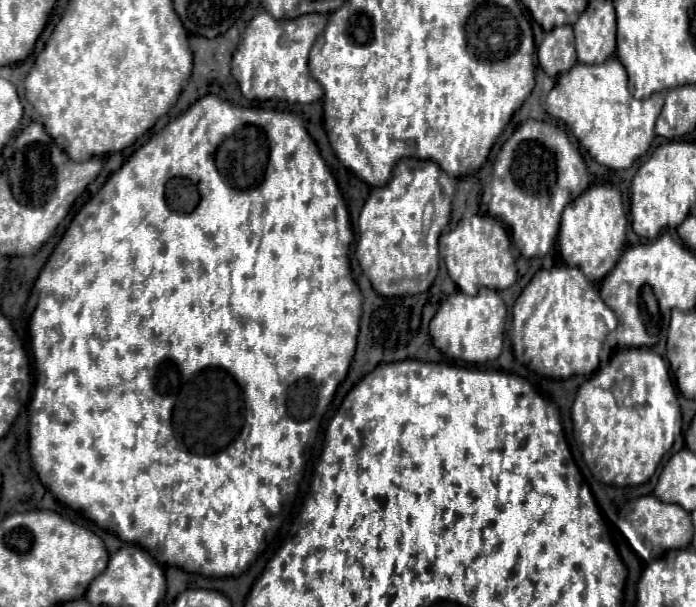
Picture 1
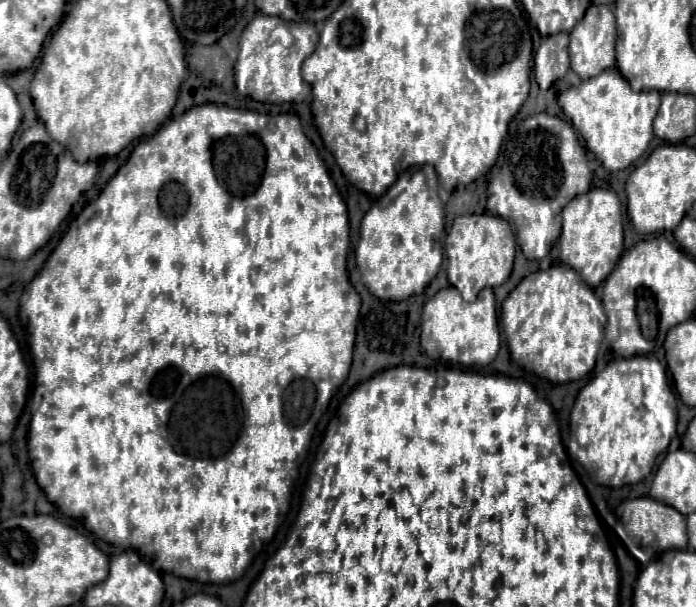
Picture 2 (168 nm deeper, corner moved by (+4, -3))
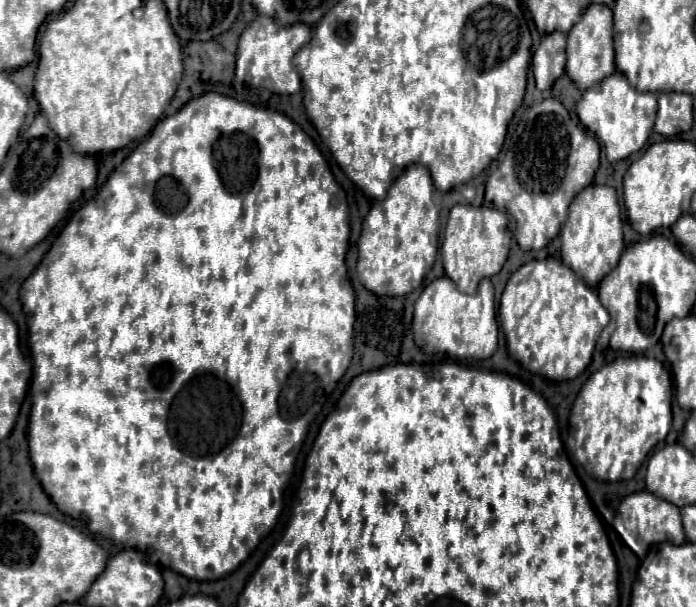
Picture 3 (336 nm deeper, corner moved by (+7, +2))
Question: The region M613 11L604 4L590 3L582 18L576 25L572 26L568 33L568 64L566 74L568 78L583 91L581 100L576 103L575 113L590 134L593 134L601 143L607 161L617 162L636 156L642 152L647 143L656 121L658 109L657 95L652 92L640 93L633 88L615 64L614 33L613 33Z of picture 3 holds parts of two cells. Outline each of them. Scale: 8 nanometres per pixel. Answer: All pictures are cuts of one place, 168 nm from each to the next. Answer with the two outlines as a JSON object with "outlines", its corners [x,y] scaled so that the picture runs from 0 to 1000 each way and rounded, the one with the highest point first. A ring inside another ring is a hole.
{"outlines":[[[[848,5],[836,30],[816,54],[813,122],[835,150],[856,142],[864,130],[886,117],[884,105],[881,18],[868,7]]],[[[891,117],[864,130],[853,143],[838,150],[835,165],[828,170],[826,186],[848,221],[864,236],[872,265],[886,267],[914,257],[922,250],[943,199],[944,157],[937,152],[920,153],[909,145]]]]}

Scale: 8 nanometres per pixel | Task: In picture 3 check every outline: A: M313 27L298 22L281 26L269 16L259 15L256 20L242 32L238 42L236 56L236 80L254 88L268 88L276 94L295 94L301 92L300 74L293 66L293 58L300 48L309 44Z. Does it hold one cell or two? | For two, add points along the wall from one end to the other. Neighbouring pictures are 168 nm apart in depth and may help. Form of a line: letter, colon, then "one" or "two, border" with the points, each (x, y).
A: one

